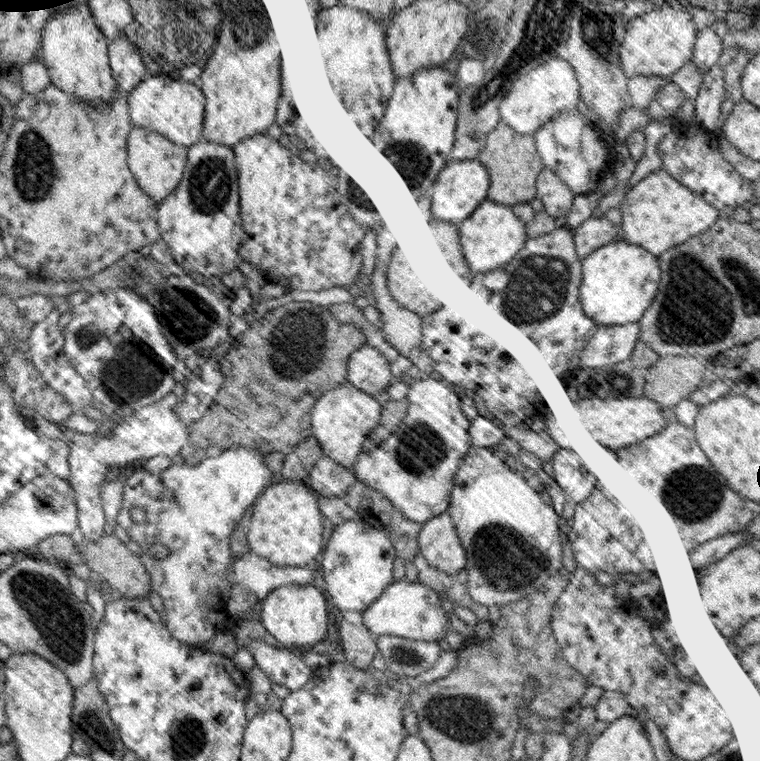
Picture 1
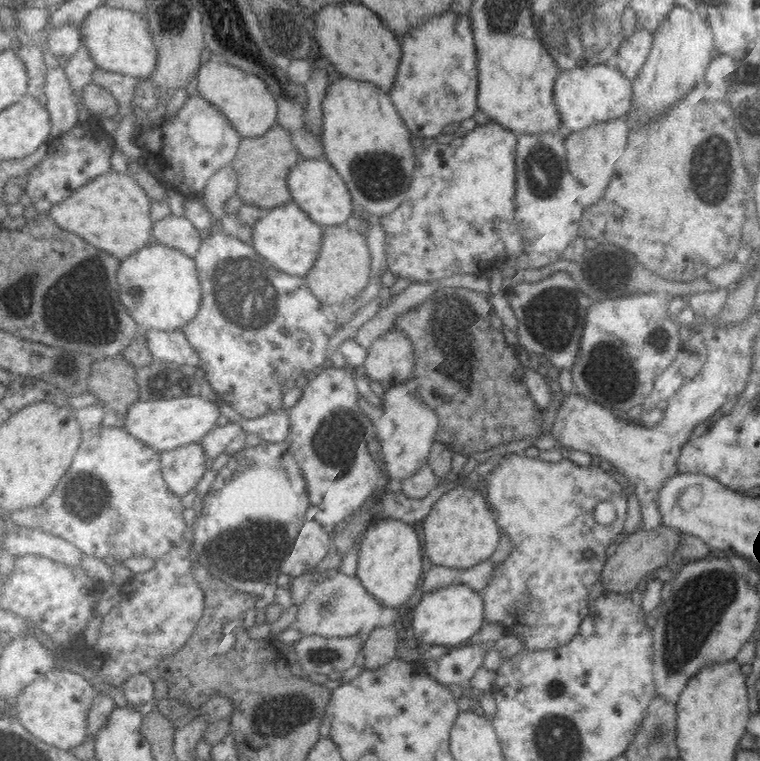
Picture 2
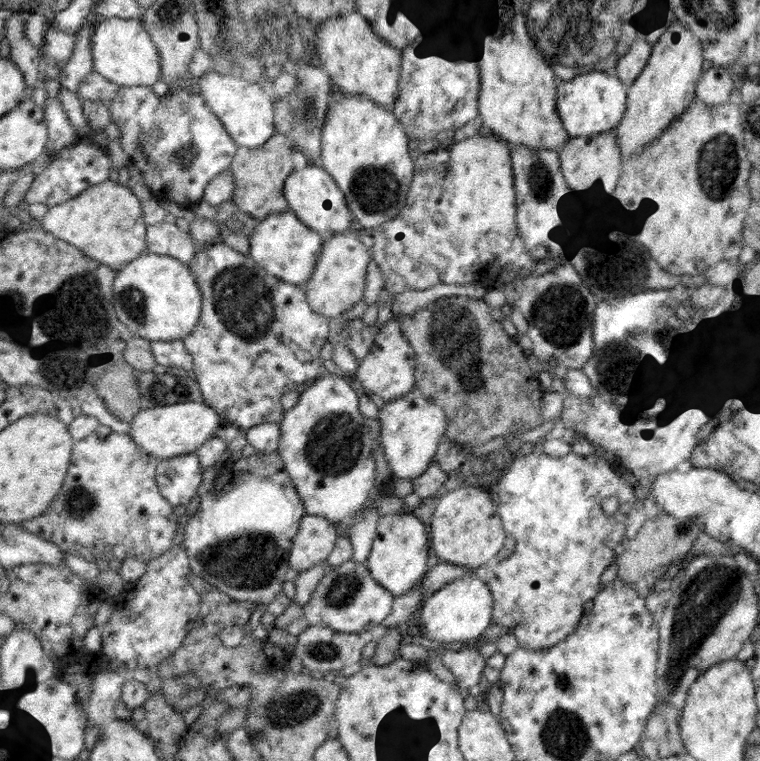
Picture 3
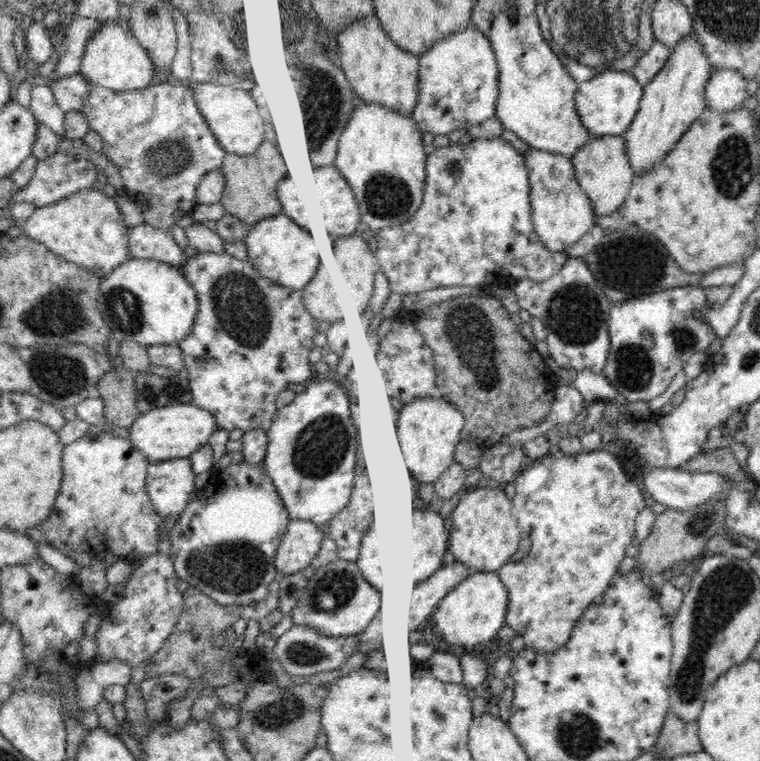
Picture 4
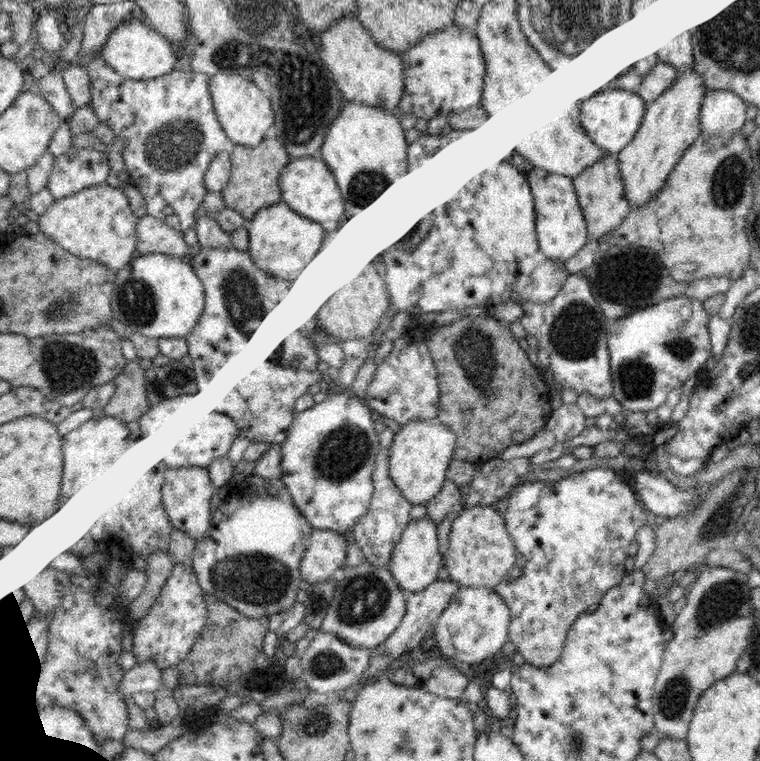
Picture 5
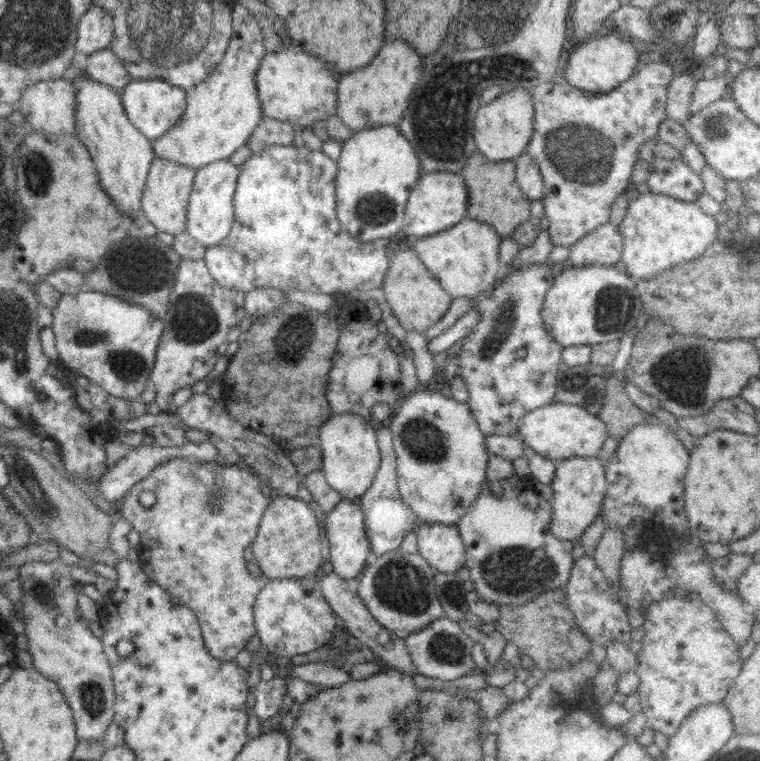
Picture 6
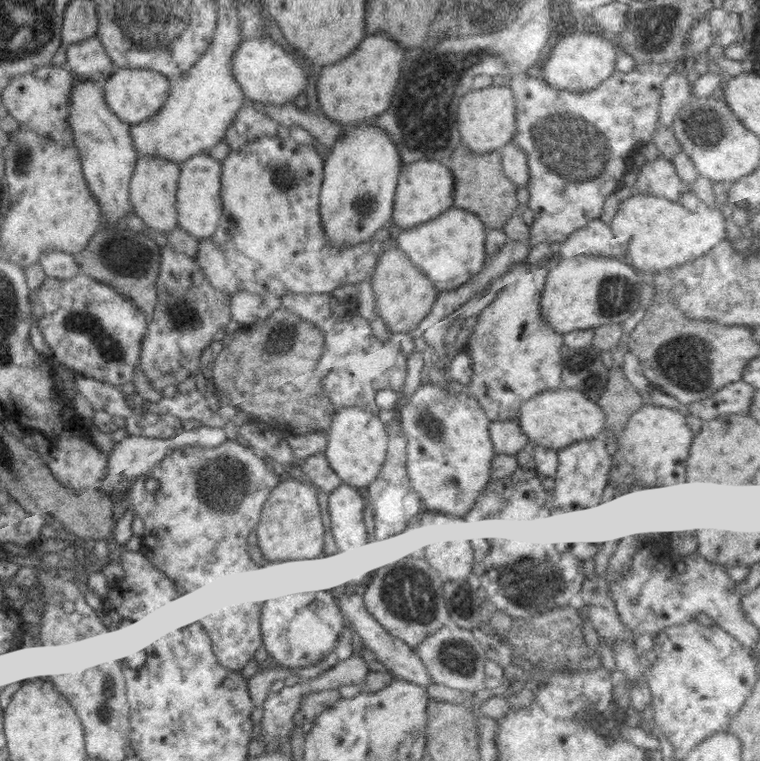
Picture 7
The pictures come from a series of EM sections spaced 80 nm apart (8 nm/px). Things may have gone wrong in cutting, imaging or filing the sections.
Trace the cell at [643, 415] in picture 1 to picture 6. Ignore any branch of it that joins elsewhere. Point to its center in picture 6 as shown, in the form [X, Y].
[558, 431]

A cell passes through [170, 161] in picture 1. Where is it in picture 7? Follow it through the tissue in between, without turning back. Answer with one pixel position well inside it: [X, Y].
[152, 192]

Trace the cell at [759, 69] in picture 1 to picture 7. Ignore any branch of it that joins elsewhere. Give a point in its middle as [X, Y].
[757, 102]

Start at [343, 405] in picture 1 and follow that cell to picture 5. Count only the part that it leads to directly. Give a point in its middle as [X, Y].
[420, 455]

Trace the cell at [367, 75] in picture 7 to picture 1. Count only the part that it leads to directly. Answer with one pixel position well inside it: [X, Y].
[425, 36]

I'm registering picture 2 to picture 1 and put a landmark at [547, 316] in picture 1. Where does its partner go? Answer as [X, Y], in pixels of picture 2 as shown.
[228, 316]

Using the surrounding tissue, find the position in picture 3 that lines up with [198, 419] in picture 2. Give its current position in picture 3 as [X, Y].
[192, 425]

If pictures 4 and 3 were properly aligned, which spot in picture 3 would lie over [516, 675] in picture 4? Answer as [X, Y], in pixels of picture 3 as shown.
[508, 676]

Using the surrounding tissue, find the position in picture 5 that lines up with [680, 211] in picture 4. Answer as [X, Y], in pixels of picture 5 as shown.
[674, 222]

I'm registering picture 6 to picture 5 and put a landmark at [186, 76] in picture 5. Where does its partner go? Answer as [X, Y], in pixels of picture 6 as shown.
[565, 86]

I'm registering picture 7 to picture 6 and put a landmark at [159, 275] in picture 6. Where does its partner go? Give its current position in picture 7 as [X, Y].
[147, 264]

